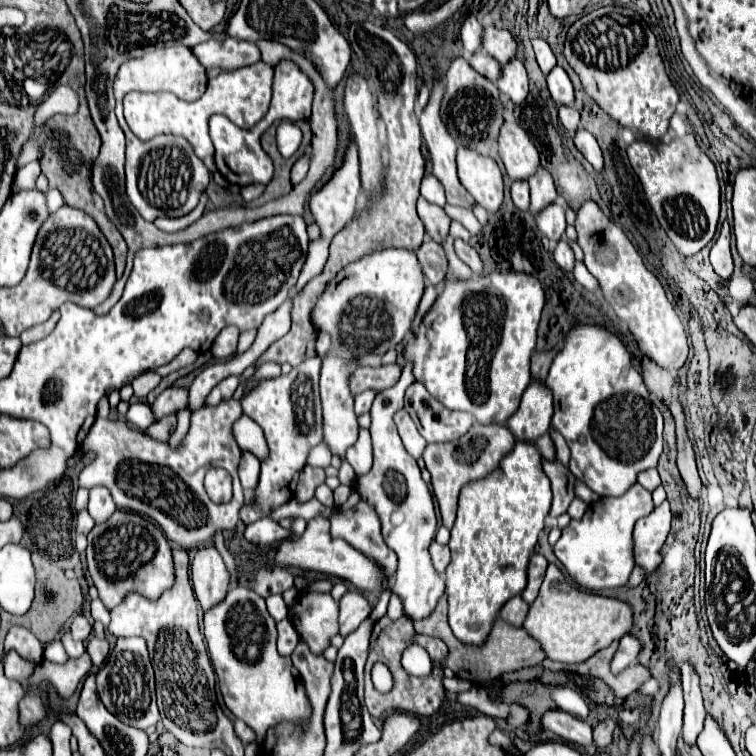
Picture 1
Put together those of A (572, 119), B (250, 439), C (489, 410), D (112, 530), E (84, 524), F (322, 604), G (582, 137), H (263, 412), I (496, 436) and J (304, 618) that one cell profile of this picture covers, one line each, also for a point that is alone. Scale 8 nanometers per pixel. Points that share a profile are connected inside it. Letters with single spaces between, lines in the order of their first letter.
A
B
C
D
E
F J
G
H
I

